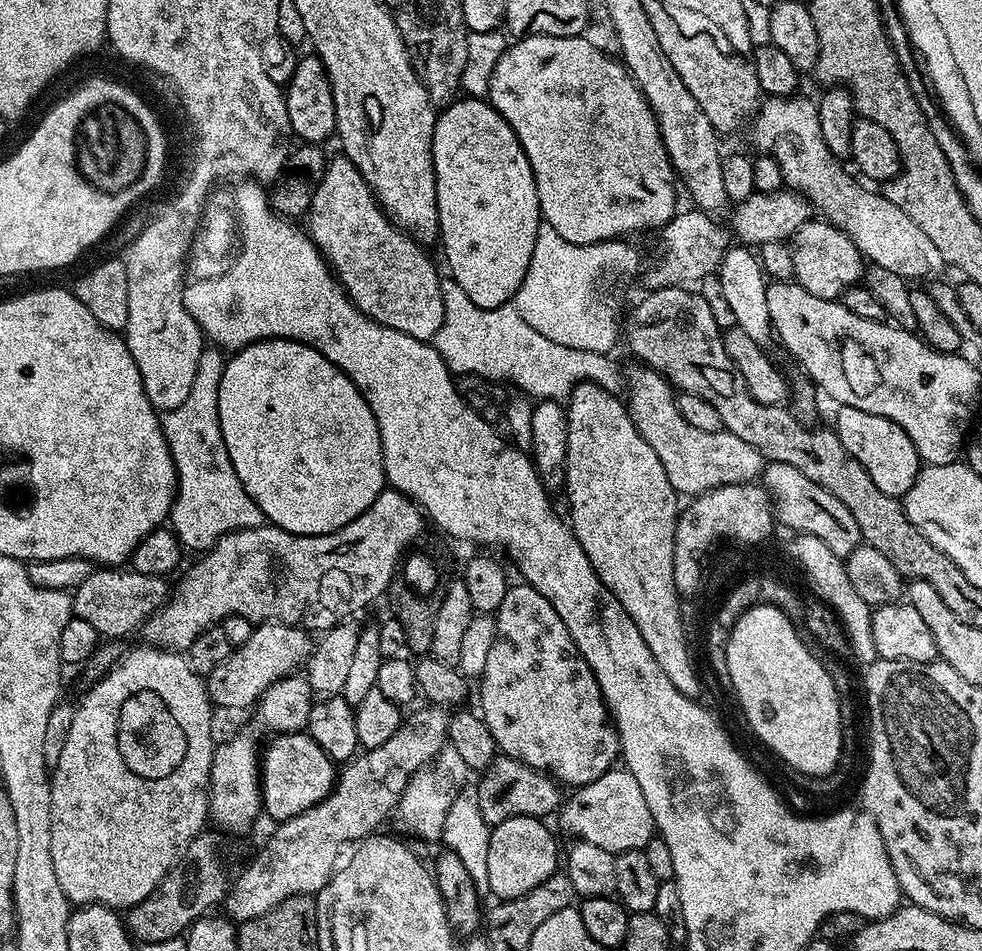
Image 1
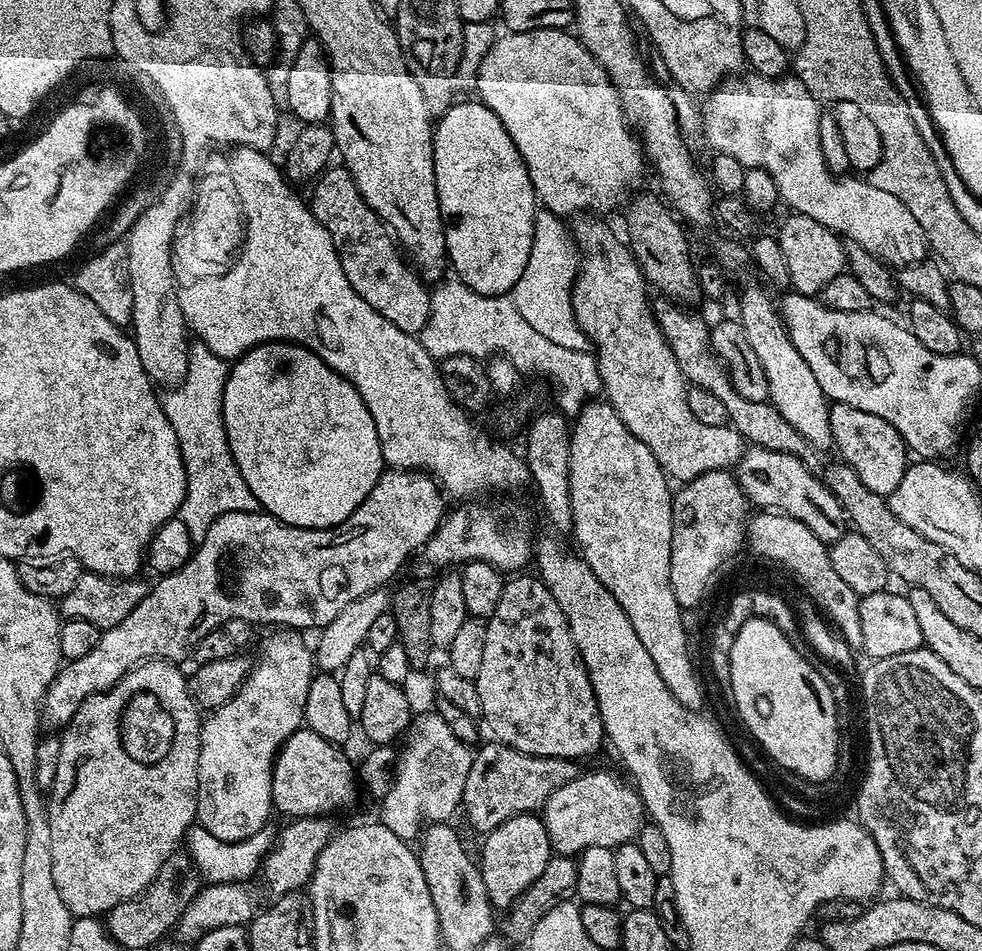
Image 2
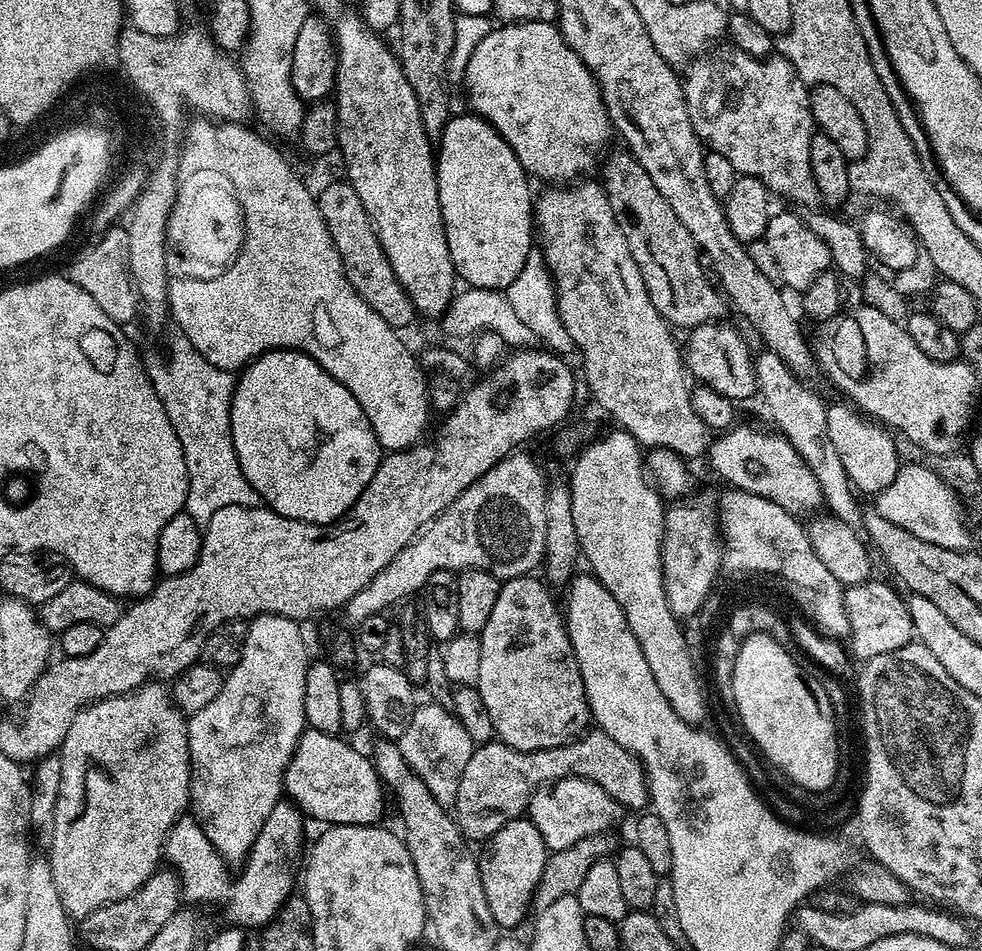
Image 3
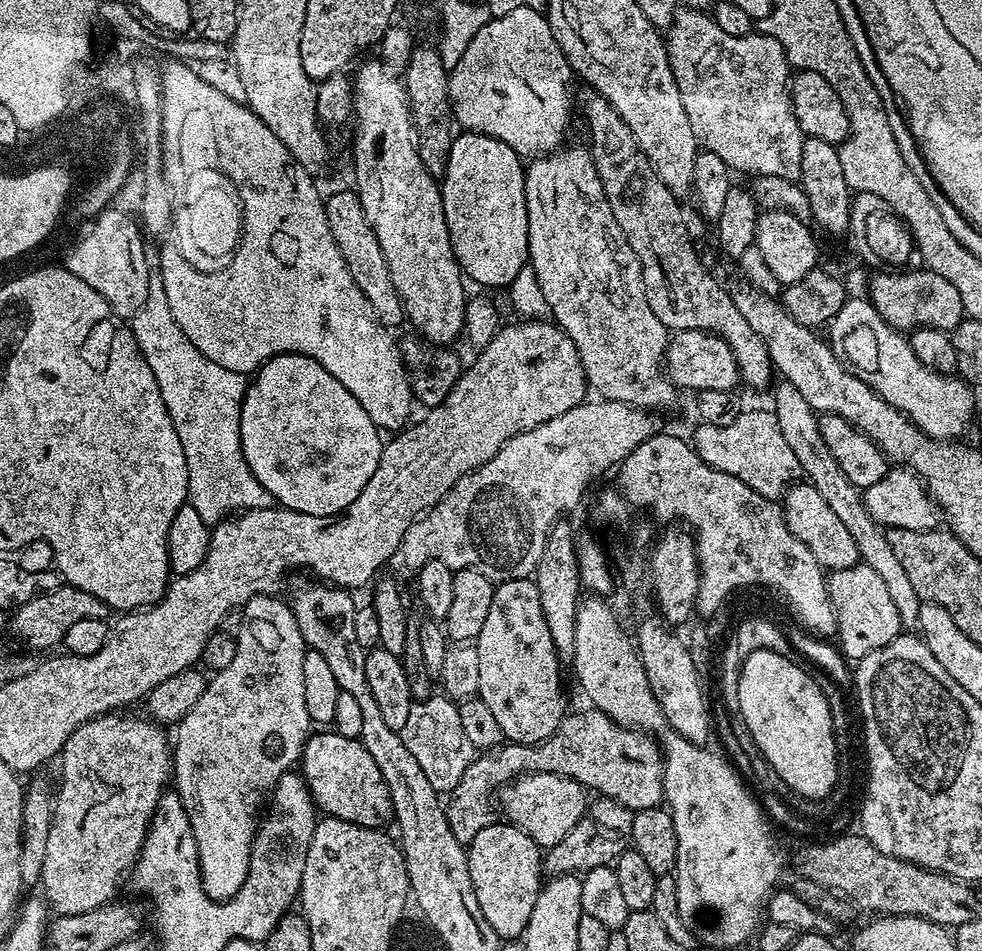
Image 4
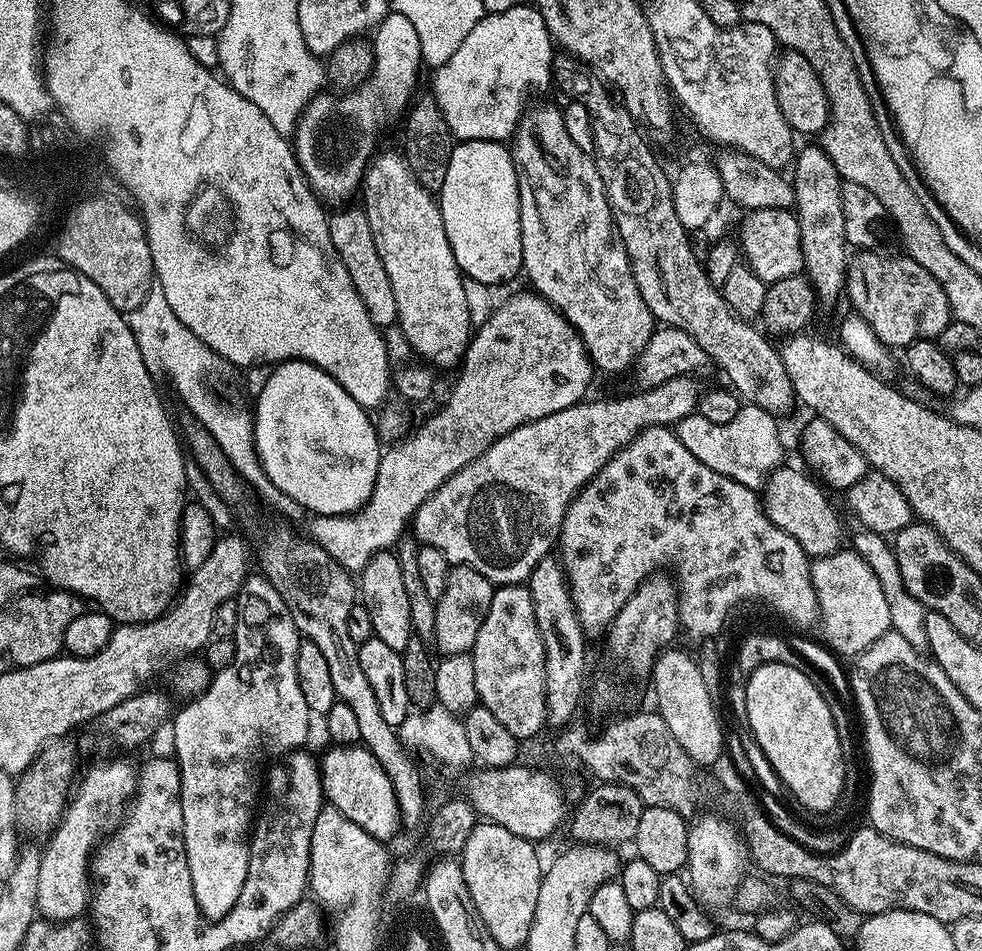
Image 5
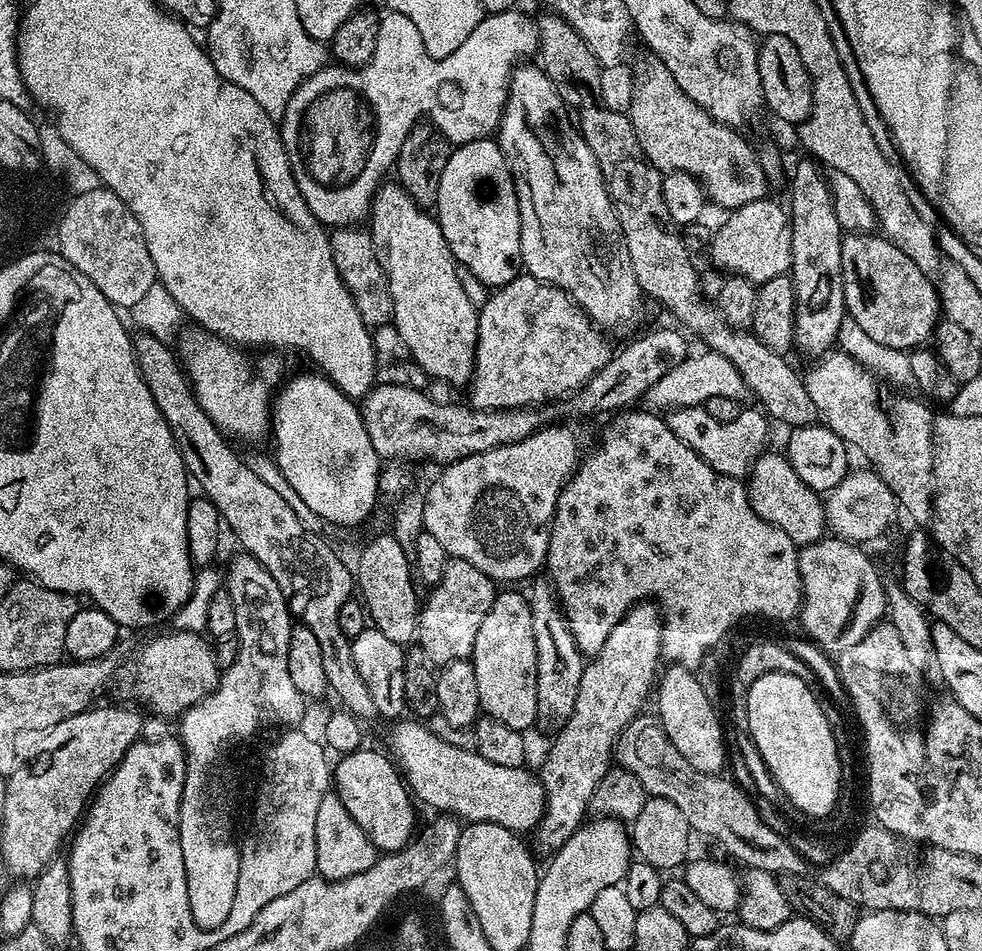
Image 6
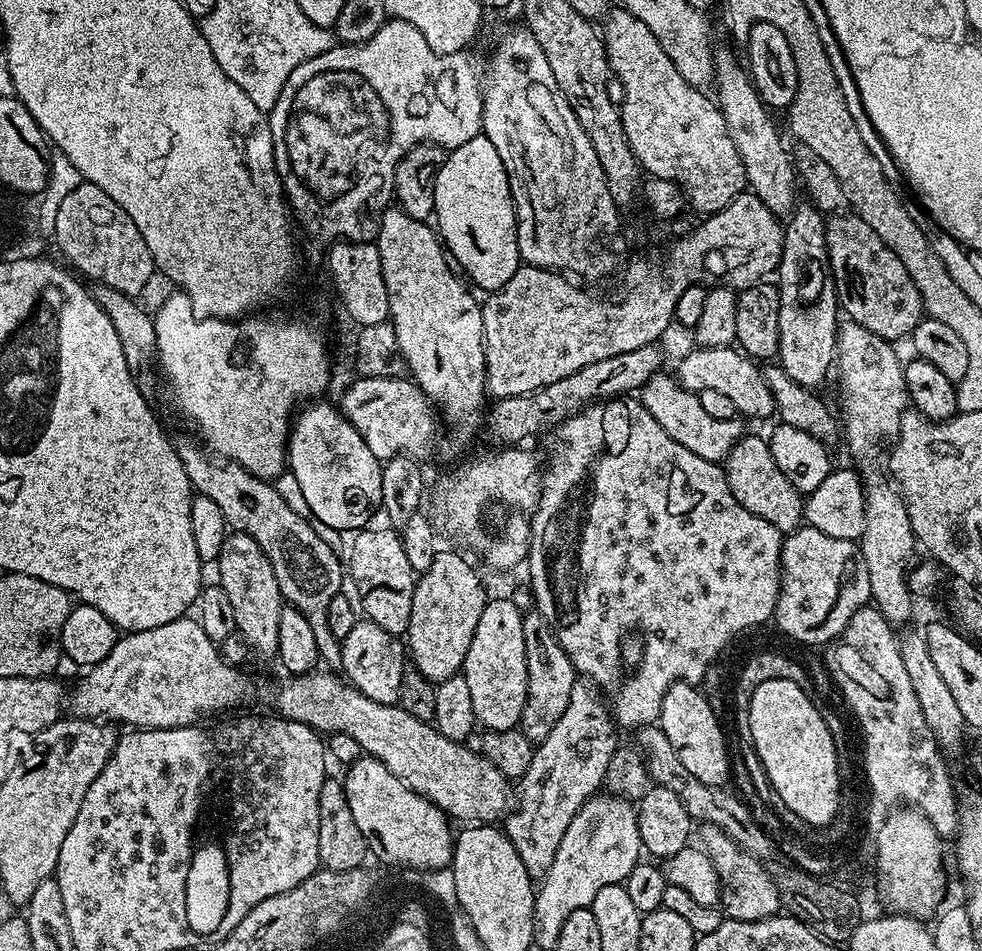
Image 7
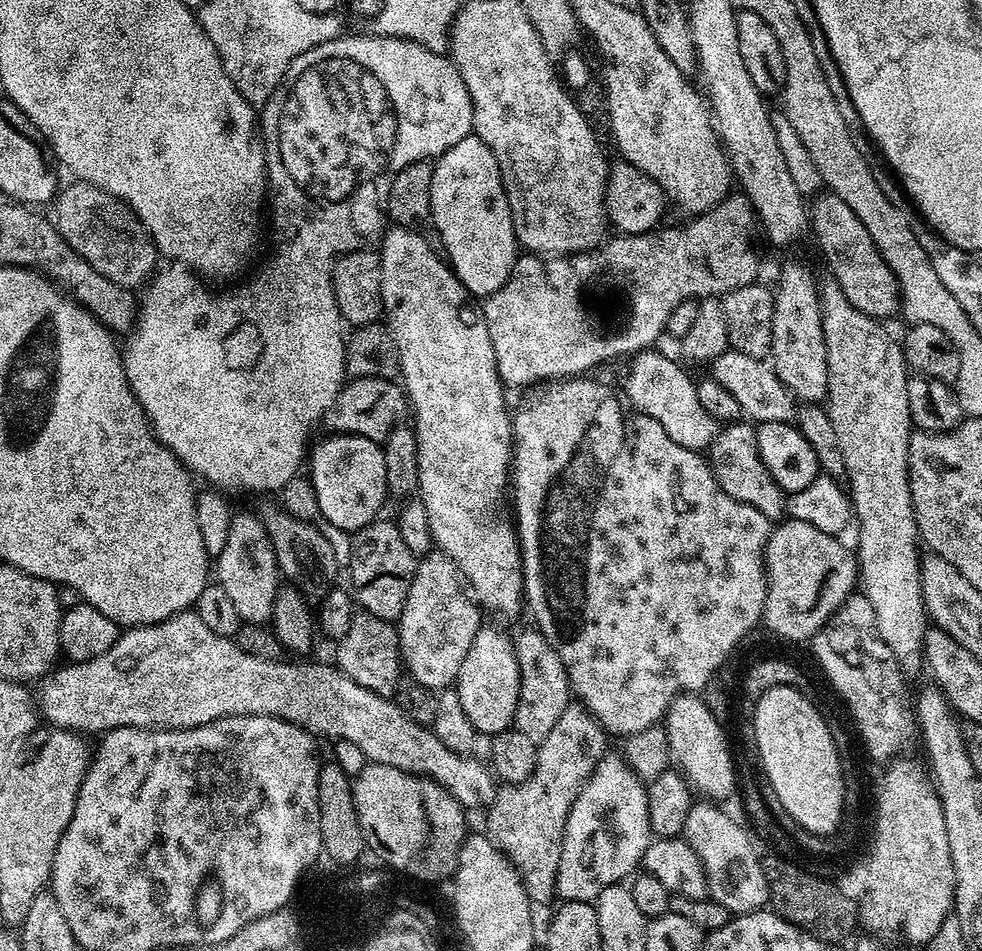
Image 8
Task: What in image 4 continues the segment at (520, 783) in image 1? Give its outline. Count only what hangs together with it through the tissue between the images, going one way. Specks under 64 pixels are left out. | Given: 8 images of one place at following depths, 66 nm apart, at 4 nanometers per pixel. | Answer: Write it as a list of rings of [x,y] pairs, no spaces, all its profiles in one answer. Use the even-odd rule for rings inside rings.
[[[585,707],[585,712],[569,711],[560,729],[541,744],[505,743],[477,755],[470,762],[446,800],[450,830],[462,845],[468,845],[480,830],[494,823],[498,808],[494,797],[505,784],[518,776],[533,772],[553,772],[592,788],[601,797],[616,800],[633,813],[661,807],[664,800],[664,762],[662,749],[649,733],[635,728],[623,728],[597,708]]]

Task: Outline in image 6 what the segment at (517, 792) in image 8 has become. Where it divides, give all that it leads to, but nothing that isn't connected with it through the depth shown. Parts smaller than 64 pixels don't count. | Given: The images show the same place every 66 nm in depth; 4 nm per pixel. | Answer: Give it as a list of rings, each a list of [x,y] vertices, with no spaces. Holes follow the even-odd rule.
[[[641,602],[635,604],[625,616],[610,630],[610,638],[598,650],[596,655],[585,663],[582,682],[578,682],[578,700],[574,702],[574,714],[555,733],[552,745],[544,756],[544,765],[538,771],[540,785],[544,787],[544,816],[536,823],[534,837],[535,847],[547,854],[555,854],[567,840],[579,830],[589,815],[588,803],[594,798],[594,789],[598,782],[608,773],[614,760],[616,741],[624,733],[624,728],[641,715],[644,699],[649,699],[650,689],[657,683],[658,669],[662,664],[660,643],[662,642],[662,621],[660,610],[655,603]]]

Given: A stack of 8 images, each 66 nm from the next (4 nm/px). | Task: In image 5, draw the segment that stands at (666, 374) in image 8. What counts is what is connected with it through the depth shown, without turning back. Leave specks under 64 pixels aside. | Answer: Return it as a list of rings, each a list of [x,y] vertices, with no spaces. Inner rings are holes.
[[[745,403],[731,422],[715,424],[693,414],[682,418],[674,431],[682,446],[686,446],[686,450],[690,450],[702,466],[710,466],[710,470],[726,478],[734,478],[734,482],[742,482],[742,486],[760,490],[768,483],[771,473],[785,463],[784,444],[780,441],[780,428],[776,424],[779,424],[777,417],[758,406]]]

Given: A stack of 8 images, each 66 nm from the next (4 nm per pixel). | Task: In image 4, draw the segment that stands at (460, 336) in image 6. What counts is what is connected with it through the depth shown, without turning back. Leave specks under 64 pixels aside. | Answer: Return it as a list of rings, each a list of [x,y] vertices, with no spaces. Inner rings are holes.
[[[383,59],[368,60],[361,66],[357,72],[354,72],[352,82],[352,110],[354,113],[354,124],[356,120],[356,141],[352,144],[352,164],[356,167],[356,185],[354,191],[356,197],[362,202],[362,210],[366,210],[366,218],[370,222],[370,226],[374,230],[374,234],[378,238],[378,246],[382,246],[382,258],[386,258],[386,266],[390,270],[390,282],[394,282],[394,290],[398,290],[398,298],[404,307],[404,314],[407,323],[413,324],[417,328],[419,335],[423,337],[427,343],[433,346],[448,346],[453,342],[452,339],[456,335],[460,336],[464,332],[464,305],[466,301],[466,293],[464,294],[465,277],[460,271],[460,263],[456,260],[456,255],[452,249],[450,242],[450,234],[446,226],[446,214],[444,213],[444,193],[441,185],[438,183],[437,177],[432,176],[426,170],[426,166],[422,166],[422,158],[418,158],[418,150],[412,130],[412,111],[408,108],[408,92],[404,88],[404,81],[399,75],[396,76],[391,67],[385,64]]]

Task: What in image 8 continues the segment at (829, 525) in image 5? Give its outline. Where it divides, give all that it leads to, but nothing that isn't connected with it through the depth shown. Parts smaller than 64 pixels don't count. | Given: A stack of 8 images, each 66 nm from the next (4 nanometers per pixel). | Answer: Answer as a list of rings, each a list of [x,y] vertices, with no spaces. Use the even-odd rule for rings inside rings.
[[[748,422],[740,423],[729,423],[717,433],[708,448],[710,466],[716,475],[716,481],[730,498],[753,505],[762,515],[768,517],[769,521],[779,521],[786,512],[785,495],[766,470],[758,454],[755,427]]]

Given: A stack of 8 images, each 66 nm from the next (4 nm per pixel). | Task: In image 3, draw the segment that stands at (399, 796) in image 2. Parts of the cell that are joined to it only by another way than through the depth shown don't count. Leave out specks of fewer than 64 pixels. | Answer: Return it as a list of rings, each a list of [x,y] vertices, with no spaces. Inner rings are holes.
[[[433,702],[425,703],[417,705],[411,716],[409,729],[398,743],[407,764],[426,782],[427,789],[434,794],[434,798],[448,808],[456,803],[462,770],[470,762],[470,755],[476,745],[452,710]]]

